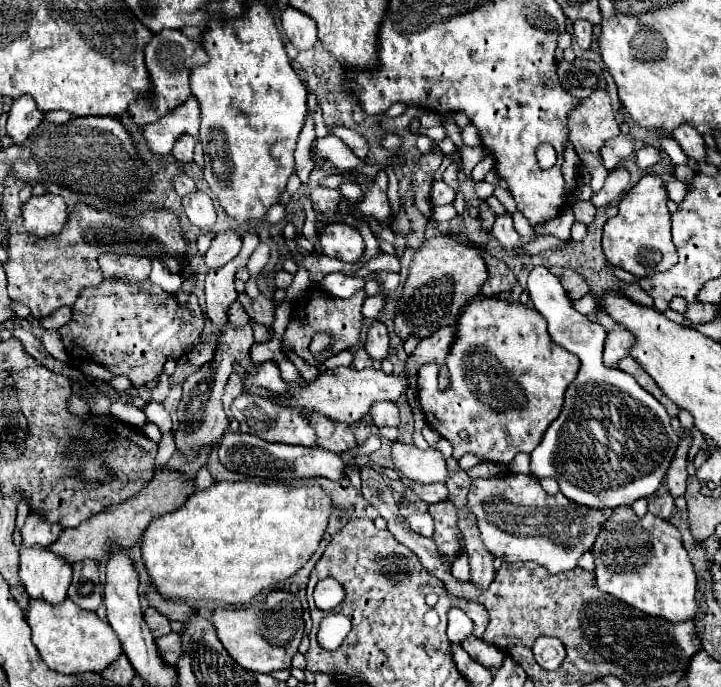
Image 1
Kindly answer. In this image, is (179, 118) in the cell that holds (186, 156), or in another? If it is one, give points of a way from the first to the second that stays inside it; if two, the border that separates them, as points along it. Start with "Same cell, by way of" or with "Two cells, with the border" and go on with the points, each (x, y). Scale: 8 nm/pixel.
Two cells, with the border (171, 153), (172, 147), (175, 145), (176, 139), (178, 139), (178, 137), (188, 134), (189, 136), (195, 137), (198, 140)

